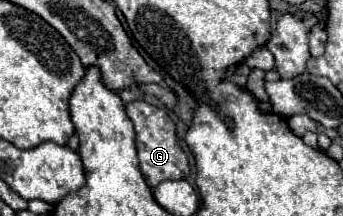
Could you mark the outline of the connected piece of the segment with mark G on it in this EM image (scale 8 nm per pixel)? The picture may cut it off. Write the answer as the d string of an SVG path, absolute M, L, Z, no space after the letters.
M135 100L131 104L125 106L125 112L129 116L129 120L135 126L137 132L137 152L139 152L139 168L145 176L145 182L155 188L157 184L165 182L165 180L181 180L187 178L191 168L189 168L189 160L187 154L183 152L183 148L177 142L177 132L175 132L175 122L169 118L169 114L165 110L159 110L157 106L151 106L143 100Z

